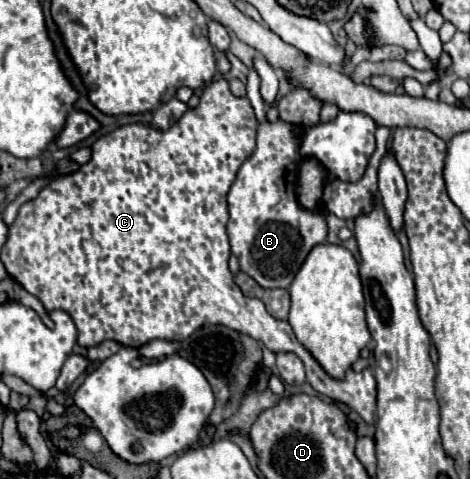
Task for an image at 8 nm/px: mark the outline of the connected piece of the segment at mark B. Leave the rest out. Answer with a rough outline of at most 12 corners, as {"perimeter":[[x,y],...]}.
{"perimeter":[[258,125],[228,191],[228,237],[262,289],[326,241],[296,197],[306,125]]}

